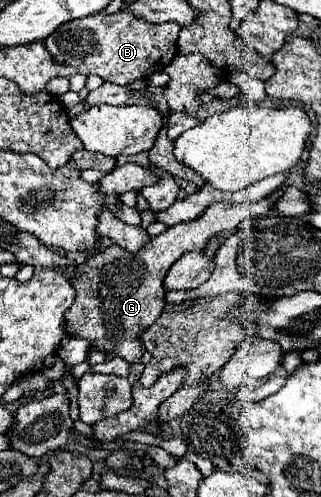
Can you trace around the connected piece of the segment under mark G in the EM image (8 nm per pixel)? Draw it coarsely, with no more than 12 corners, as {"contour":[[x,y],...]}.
{"contour":[[272,200],[212,204],[138,252],[110,246],[78,264],[66,334],[140,362],[140,332],[166,304],[186,252]]}

